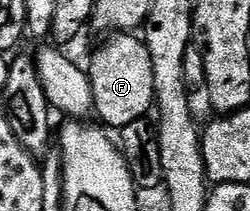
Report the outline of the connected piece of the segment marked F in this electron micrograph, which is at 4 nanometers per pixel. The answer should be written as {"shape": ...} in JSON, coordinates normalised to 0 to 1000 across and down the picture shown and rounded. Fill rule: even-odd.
{"shape":[[[468,152],[420,190],[432,194],[344,303],[344,336],[368,398],[380,545],[400,545],[436,611],[476,616],[520,597],[520,578],[580,564],[596,545],[588,531],[612,526],[624,483],[616,294],[600,294],[600,237],[556,166]]]}

